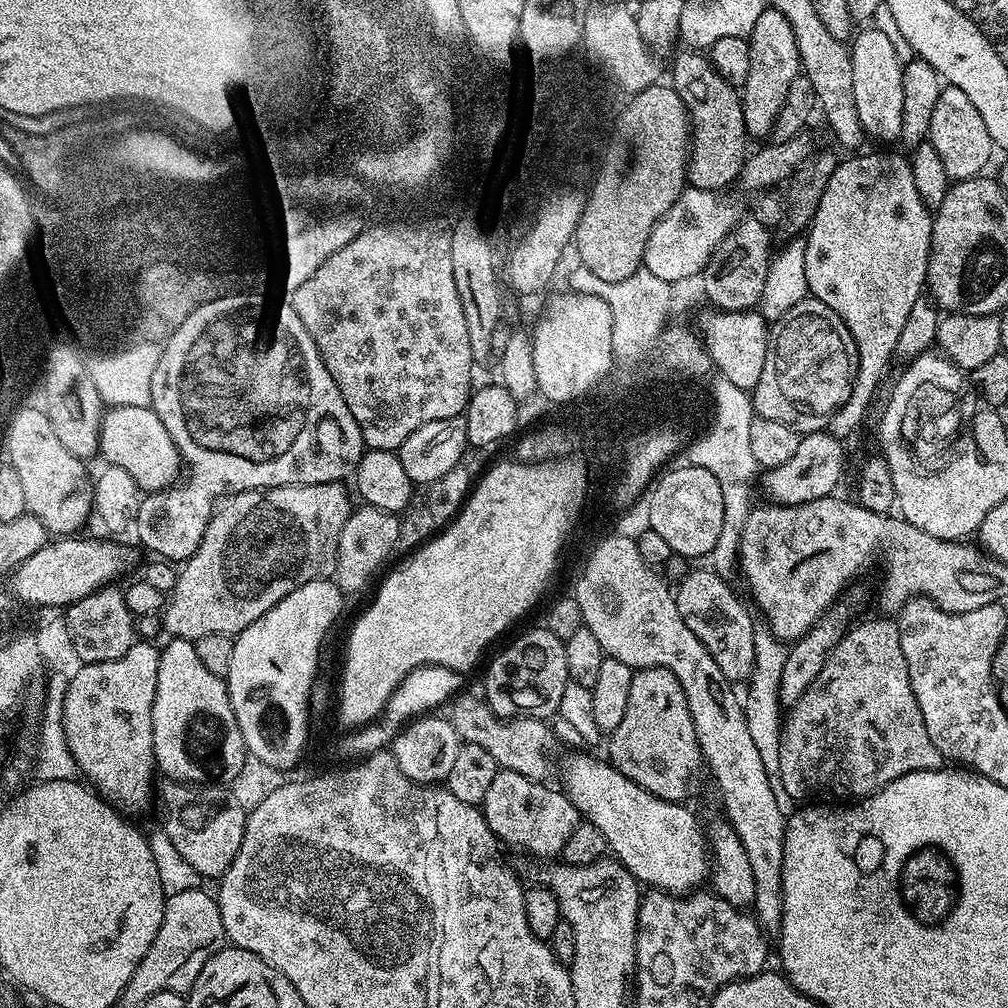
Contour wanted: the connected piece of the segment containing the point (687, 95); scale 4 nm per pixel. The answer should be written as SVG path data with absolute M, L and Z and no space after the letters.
M684 50L672 64L671 87L688 107L690 117L690 163L686 180L693 188L716 192L727 184L734 184L746 163L744 152L744 107L740 105L741 93L733 84L716 73L712 61L700 50Z

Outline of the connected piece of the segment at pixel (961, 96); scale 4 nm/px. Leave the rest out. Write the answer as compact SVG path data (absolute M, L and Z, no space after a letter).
M953 84L941 87L938 102L934 105L934 114L930 117L927 143L938 150L938 158L942 160L942 166L946 168L948 179L952 182L981 175L994 153L990 130L986 130L982 114L978 114L974 102L966 98L966 90L958 90L958 86Z

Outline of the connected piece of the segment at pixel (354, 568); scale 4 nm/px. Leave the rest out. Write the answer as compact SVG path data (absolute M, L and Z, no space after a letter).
M369 504L353 507L350 518L346 518L346 526L342 526L338 534L334 579L341 592L360 592L371 582L372 575L387 562L388 555L397 551L399 529L400 516L397 513L378 510Z

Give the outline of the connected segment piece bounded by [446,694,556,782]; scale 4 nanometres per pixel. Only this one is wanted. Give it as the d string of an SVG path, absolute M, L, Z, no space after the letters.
M460 694L451 701L447 720L452 723L457 736L465 744L482 746L486 754L494 758L494 762L503 771L517 772L531 780L547 781L552 768L548 765L548 751L556 744L556 736L552 728L543 719L534 716L505 718L496 716L490 706L479 695L464 696Z

